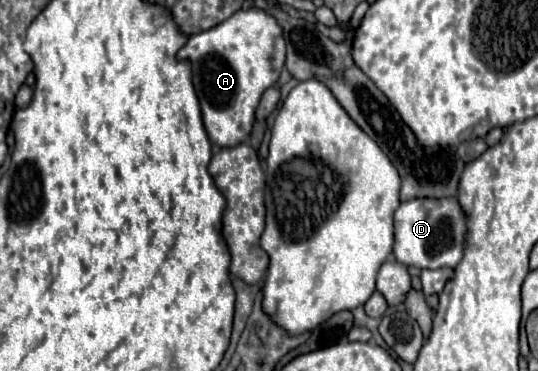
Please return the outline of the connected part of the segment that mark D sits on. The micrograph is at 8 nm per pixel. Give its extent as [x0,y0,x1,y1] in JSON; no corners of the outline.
[395,198,465,268]

